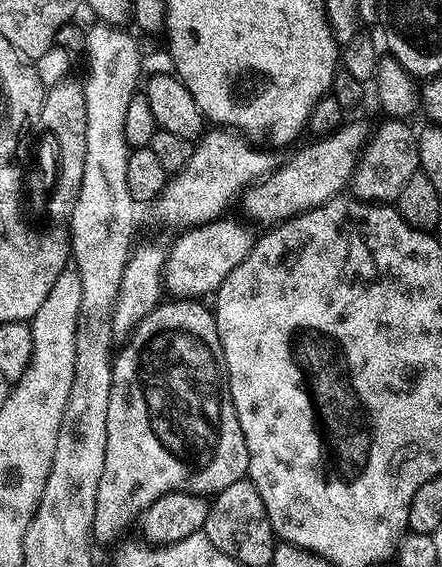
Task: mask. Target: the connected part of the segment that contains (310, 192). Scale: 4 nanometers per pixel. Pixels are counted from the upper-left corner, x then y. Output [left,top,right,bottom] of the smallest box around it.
[241,121,369,222]

